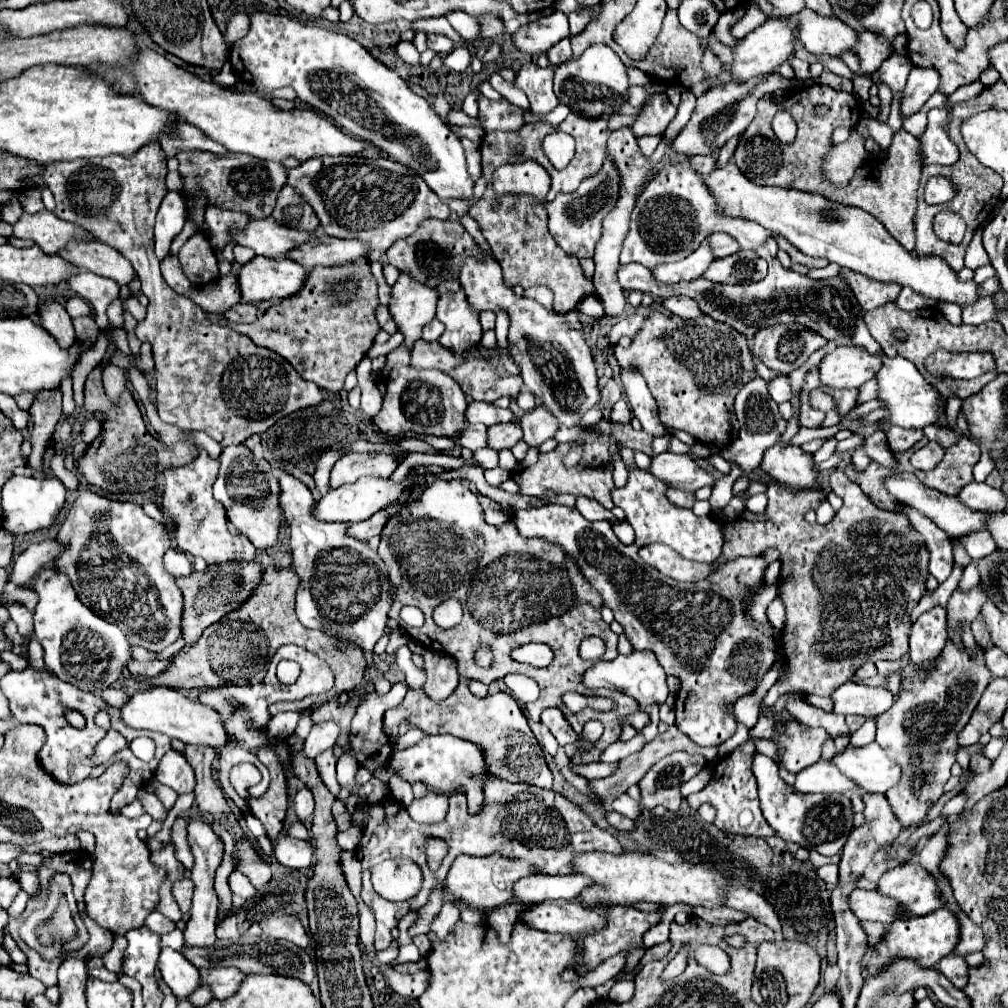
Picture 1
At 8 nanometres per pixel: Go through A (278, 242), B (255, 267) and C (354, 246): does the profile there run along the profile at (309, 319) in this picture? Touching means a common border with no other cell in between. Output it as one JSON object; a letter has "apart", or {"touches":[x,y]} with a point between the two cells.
{"A":"apart","B":{"touches":[299,291]},"C":{"touches":[340,264]}}

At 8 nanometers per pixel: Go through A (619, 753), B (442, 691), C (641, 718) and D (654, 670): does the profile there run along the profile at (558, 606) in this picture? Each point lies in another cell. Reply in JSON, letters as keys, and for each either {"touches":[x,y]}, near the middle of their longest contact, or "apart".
{"A":{"touches":[605,748]},"B":{"touches":[449,656]},"C":{"touches":[624,716]},"D":{"touches":[584,678]}}

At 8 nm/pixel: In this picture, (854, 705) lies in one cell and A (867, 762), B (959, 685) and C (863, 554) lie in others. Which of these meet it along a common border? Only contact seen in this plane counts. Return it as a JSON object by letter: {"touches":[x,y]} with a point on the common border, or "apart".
{"A":"apart","B":{"touches":[887,709]},"C":{"touches":[839,687]}}

